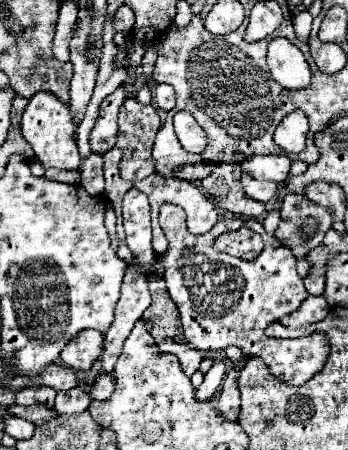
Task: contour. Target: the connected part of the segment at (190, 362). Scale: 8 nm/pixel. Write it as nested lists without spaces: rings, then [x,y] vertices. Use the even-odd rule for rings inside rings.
[[[164,339],[159,344],[168,344],[168,351],[172,351],[172,353],[180,359],[182,369],[184,369],[184,373],[186,373],[188,377],[192,377],[192,375],[198,371],[200,361],[204,359],[202,351],[192,349],[188,343],[176,343],[176,341],[171,339]]]

